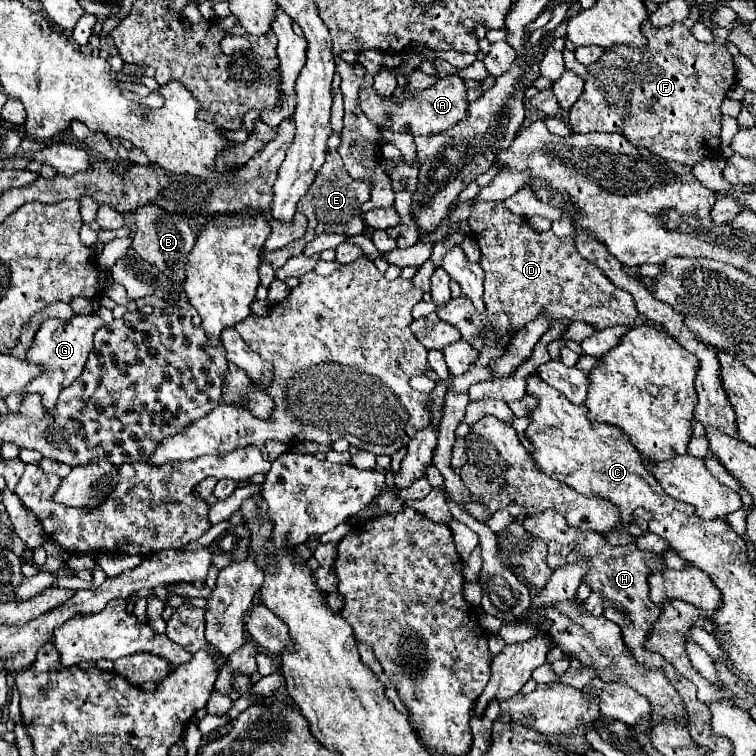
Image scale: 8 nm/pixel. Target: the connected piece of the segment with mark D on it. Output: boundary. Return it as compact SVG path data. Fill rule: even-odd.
M475 203L469 215L469 227L473 237L481 247L481 261L479 265L485 271L485 293L483 303L487 313L505 311L511 317L511 327L517 331L525 323L533 321L541 311L547 311L553 319L575 319L587 321L597 329L605 329L611 325L633 325L633 299L623 289L615 287L599 267L587 263L579 251L575 251L575 239L559 239L553 231L537 233L529 227L523 215L513 215L503 203Z

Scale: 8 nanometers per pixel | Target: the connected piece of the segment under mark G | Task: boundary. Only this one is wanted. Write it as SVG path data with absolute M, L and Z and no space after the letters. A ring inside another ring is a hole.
M97 313L91 315L73 315L71 321L59 321L59 319L47 319L41 323L33 347L27 353L27 361L43 365L45 373L43 377L33 379L27 385L29 393L39 393L43 397L43 405L47 409L51 409L61 393L61 389L69 387L83 371L85 363L87 363L87 355L91 353L93 347L93 335L99 327L103 327L103 319Z

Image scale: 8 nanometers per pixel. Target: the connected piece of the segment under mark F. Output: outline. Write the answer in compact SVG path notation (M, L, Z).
M647 21L643 23L643 35L647 37L647 47L637 49L617 45L607 49L597 63L587 67L589 75L585 79L585 89L569 111L569 127L573 133L621 133L629 139L631 145L645 147L655 155L663 155L663 159L671 159L683 165L695 165L705 157L717 155L721 133L719 109L727 91L735 85L731 53L723 45L697 41L683 23L653 27L651 21Z

